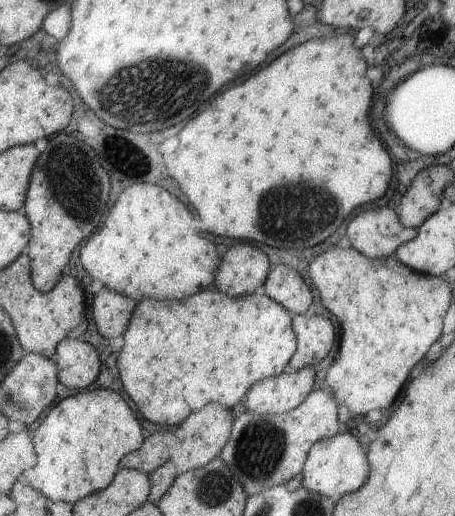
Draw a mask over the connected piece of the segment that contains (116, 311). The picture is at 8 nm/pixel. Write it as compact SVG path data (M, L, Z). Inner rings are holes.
M107 287L94 292L90 306L98 333L105 339L123 336L136 304L134 299L117 294Z

